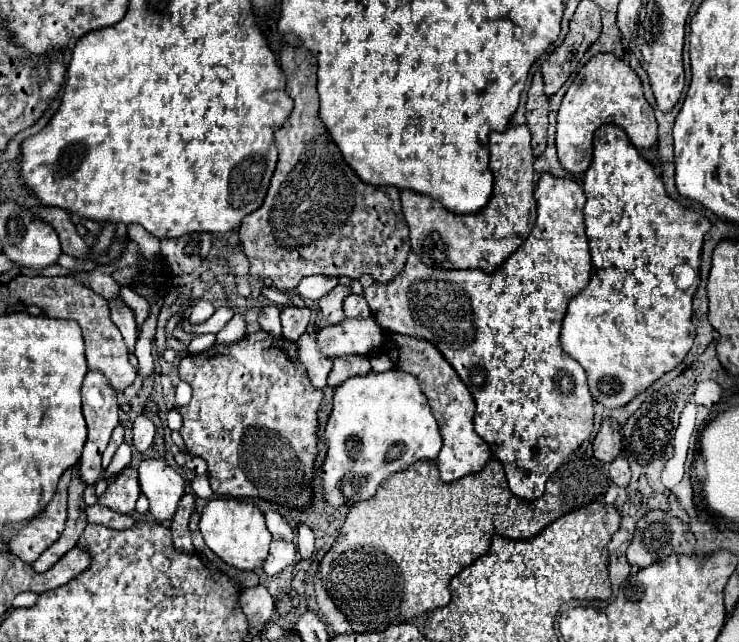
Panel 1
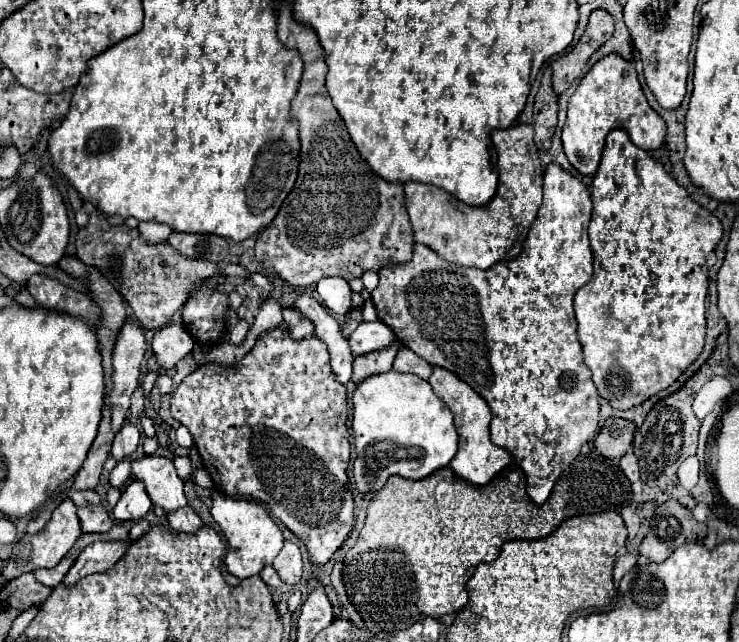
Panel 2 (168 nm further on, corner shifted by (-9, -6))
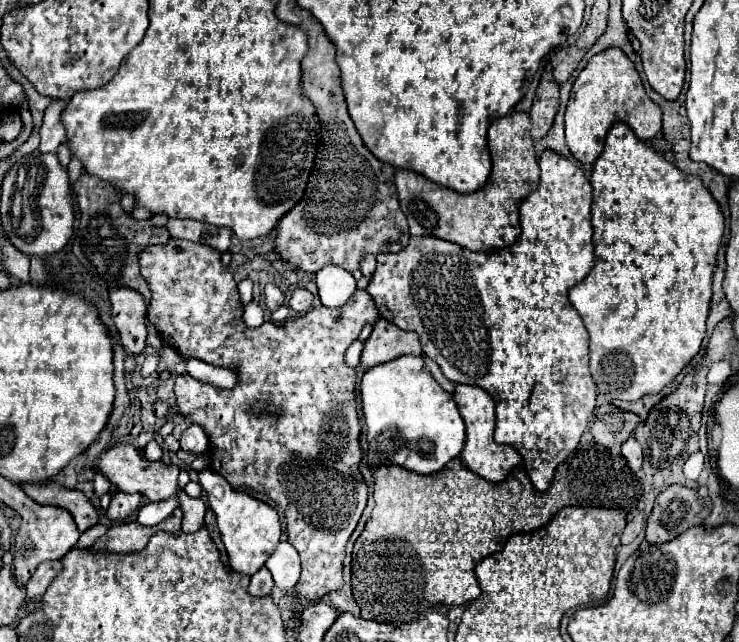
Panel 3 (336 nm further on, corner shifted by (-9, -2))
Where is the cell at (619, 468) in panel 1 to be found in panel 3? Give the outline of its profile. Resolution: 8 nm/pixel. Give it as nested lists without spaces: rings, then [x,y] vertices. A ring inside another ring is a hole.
[[[628,437],[628,441],[624,441],[622,445],[622,455],[628,461],[628,467],[632,471],[638,471],[642,467],[642,447],[634,437]]]

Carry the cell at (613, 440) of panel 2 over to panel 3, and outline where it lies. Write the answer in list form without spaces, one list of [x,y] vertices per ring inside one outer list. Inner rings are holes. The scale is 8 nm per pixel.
[[[606,403],[596,409],[590,433],[594,435],[594,439],[600,445],[604,445],[608,449],[620,447],[634,433],[636,425],[640,423],[638,415],[634,415],[632,421],[628,421],[626,415],[628,415],[626,411],[614,407],[612,403]]]

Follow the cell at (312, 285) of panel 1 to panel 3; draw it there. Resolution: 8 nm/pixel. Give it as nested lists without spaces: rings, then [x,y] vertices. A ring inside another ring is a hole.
[[[324,267],[316,273],[316,285],[322,305],[326,307],[342,307],[350,301],[356,291],[356,281],[352,273],[340,267]]]

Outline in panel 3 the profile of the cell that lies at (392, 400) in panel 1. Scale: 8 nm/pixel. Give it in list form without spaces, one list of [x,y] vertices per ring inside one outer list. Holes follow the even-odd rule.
[[[402,355],[400,359],[376,365],[368,369],[360,383],[360,397],[362,397],[362,411],[366,423],[366,463],[370,469],[380,465],[400,465],[408,471],[430,475],[440,471],[450,459],[458,457],[464,447],[464,421],[458,413],[458,407],[450,393],[446,393],[428,369],[422,363],[422,357]]]

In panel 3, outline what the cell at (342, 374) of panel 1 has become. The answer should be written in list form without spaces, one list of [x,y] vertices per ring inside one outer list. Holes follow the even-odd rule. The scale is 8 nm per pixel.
[[[378,319],[372,335],[364,343],[360,365],[362,369],[370,369],[374,365],[398,359],[402,355],[420,355],[420,353],[422,347],[416,333],[402,331],[394,323],[386,319]]]

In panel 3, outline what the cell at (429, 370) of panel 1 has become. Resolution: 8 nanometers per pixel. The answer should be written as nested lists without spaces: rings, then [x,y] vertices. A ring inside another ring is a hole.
[[[456,383],[452,395],[454,395],[454,401],[460,409],[464,423],[466,423],[466,445],[460,453],[460,459],[464,461],[464,465],[470,471],[480,475],[482,479],[488,479],[488,481],[494,481],[494,483],[502,481],[508,475],[508,471],[514,469],[520,463],[520,455],[516,453],[514,447],[498,445],[492,439],[492,433],[494,433],[494,401],[492,401],[490,393],[486,393],[480,387]]]

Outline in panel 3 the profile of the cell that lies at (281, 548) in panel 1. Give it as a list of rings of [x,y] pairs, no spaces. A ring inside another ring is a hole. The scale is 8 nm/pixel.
[[[262,567],[262,569],[258,569],[258,571],[252,575],[248,591],[250,591],[254,597],[262,597],[262,595],[268,595],[268,593],[272,591],[272,587],[274,587],[272,575],[268,573],[266,567]]]

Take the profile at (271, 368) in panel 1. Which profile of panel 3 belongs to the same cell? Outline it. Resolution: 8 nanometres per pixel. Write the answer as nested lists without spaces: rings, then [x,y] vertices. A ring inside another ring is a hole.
[[[170,239],[166,245],[152,245],[140,253],[140,273],[152,289],[148,319],[160,329],[172,349],[184,357],[198,357],[212,365],[232,365],[238,369],[240,383],[234,389],[220,389],[192,379],[190,375],[180,375],[180,381],[174,385],[178,413],[186,415],[192,423],[200,423],[208,435],[208,469],[214,473],[220,469],[220,475],[234,489],[254,489],[256,485],[256,491],[268,495],[280,509],[284,509],[288,541],[302,557],[302,575],[296,585],[300,597],[318,601],[342,587],[346,541],[356,529],[368,497],[368,489],[358,469],[362,449],[354,401],[356,371],[344,365],[344,351],[358,339],[362,325],[374,323],[378,317],[370,293],[356,291],[354,297],[338,309],[316,307],[278,325],[268,321],[256,329],[246,329],[242,323],[236,281],[230,269],[220,263],[218,251],[192,241]]]

